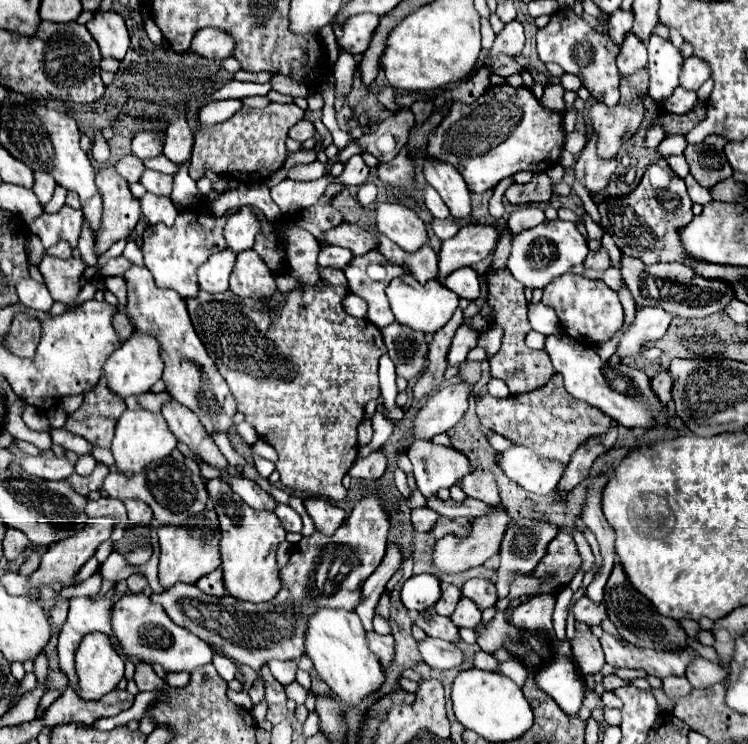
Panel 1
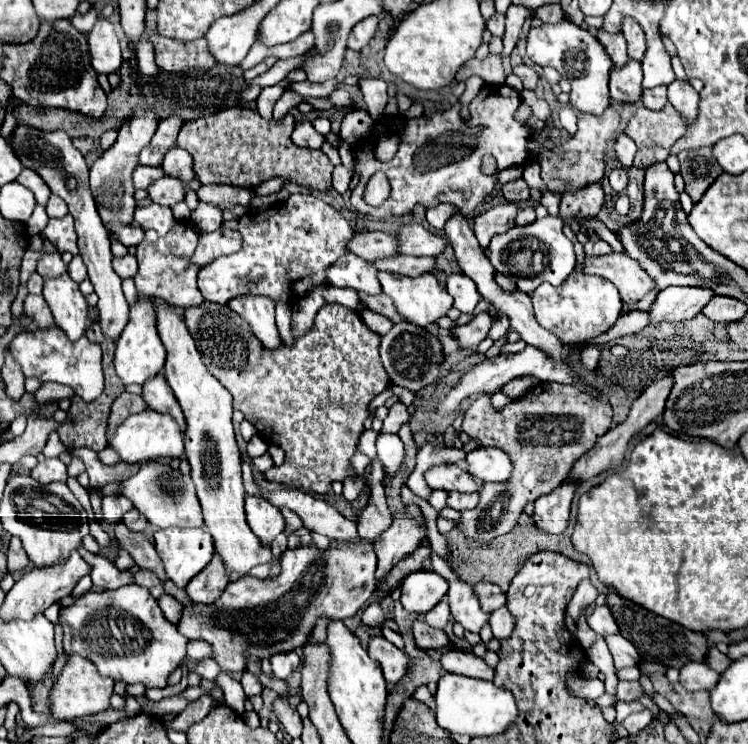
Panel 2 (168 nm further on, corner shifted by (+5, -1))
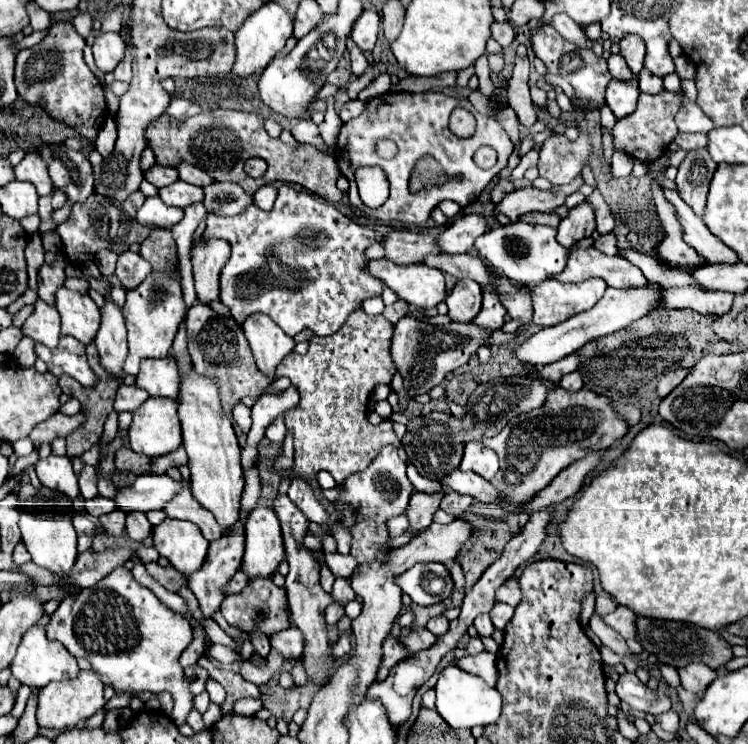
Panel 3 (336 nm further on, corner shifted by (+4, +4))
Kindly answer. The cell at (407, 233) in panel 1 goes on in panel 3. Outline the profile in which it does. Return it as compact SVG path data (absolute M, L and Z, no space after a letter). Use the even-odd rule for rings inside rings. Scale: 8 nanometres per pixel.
M477 214L459 216L453 226L447 226L437 236L437 246L447 254L465 254L473 246L475 238L487 230L487 222Z

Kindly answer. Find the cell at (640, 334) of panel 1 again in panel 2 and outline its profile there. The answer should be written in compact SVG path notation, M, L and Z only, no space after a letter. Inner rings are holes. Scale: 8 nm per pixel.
M666 287L658 293L658 299L650 309L650 321L660 323L692 319L712 297L714 293L702 287Z

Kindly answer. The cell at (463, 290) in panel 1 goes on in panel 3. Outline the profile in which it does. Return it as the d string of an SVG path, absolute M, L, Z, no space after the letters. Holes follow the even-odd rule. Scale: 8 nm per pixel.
M459 280L445 302L455 322L471 322L481 308L481 286L475 280Z

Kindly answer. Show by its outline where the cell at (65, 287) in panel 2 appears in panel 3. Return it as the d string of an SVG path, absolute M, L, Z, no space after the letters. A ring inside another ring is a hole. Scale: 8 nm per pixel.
M61 286L55 294L55 306L61 314L63 336L73 336L83 344L89 344L95 338L101 316L97 304L89 296Z

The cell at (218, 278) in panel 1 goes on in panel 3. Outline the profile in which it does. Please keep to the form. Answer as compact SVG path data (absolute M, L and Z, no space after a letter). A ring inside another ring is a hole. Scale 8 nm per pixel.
M289 184L279 188L275 206L269 212L251 204L245 212L229 218L209 214L204 234L205 238L225 238L231 242L231 256L219 274L219 298L239 324L243 324L249 314L263 312L269 314L287 336L295 336L303 328L311 328L317 336L331 336L343 326L351 310L361 308L365 298L381 294L383 282L365 270L363 258L365 248L377 240L373 228L355 224L339 212L335 204Z

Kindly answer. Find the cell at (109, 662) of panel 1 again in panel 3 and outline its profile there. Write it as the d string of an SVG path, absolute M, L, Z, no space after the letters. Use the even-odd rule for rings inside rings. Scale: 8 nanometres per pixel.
M81 670L75 678L63 678L59 682L51 682L39 690L37 704L37 722L45 728L67 728L75 726L105 706L103 698L103 682L95 670Z

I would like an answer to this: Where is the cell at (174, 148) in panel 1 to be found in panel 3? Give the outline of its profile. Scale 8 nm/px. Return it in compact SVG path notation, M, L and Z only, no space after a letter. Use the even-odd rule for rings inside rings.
M179 162L179 164L175 166L175 170L179 172L179 178L181 178L183 182L189 182L189 184L195 184L195 186L207 186L207 184L213 182L213 180L207 176L207 172L203 172L201 168L197 168L197 166L189 164L189 162Z

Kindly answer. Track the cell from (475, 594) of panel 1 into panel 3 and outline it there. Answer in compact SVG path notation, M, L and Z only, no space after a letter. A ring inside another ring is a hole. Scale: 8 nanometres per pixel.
M509 578L505 580L497 592L495 592L495 600L497 602L505 602L509 606L517 606L519 604L519 598L521 598L521 592L519 592L519 584L515 578Z

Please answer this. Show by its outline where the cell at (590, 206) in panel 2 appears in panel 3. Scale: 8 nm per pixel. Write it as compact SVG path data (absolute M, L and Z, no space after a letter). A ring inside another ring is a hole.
M581 202L573 210L569 210L567 218L561 220L557 230L559 230L557 232L559 242L567 248L571 248L577 240L591 236L591 232L595 230L595 210L593 210L593 206L589 202Z

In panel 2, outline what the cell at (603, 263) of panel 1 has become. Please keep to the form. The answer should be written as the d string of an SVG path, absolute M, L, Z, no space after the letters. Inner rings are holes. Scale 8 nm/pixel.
M598 239L598 241L588 241L588 243L584 245L584 253L586 253L586 255L608 255L608 253L612 253L612 247L610 247L606 241L602 241L602 239Z

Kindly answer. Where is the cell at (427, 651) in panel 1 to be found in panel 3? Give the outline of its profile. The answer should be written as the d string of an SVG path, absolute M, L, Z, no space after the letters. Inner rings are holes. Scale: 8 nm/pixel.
M481 652L481 654L475 654L475 656L465 656L465 658L459 658L457 660L457 666L469 674L475 674L475 676L481 676L487 684L491 687L495 687L497 682L497 654L491 654L491 652Z

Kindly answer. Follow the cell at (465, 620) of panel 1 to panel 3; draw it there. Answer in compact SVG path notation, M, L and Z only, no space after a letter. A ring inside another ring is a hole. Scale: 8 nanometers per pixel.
M479 614L479 616L475 618L473 626L477 628L479 636L491 636L491 632L495 630L495 626L491 624L491 620L489 620L489 616L487 616L487 614Z

